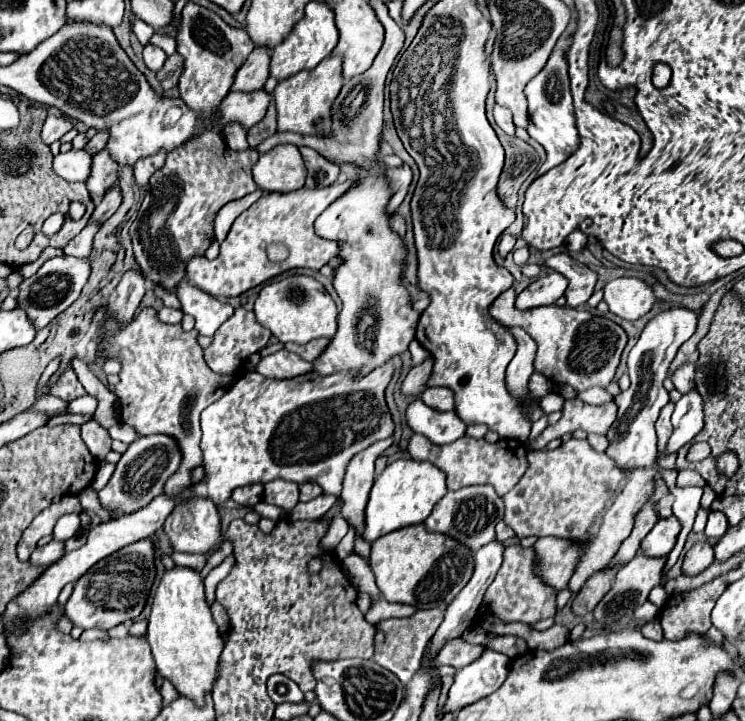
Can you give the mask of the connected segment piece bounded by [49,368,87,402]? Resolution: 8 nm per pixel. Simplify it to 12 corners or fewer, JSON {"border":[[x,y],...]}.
{"border":[[67,370],[49,384],[49,394],[65,402],[85,396],[75,370]]}

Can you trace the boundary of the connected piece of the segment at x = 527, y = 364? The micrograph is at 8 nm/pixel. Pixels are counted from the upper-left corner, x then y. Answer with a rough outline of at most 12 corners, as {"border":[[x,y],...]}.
{"border":[[517,326],[517,354],[507,366],[507,390],[525,408],[527,418],[543,416],[529,394],[537,346]]}

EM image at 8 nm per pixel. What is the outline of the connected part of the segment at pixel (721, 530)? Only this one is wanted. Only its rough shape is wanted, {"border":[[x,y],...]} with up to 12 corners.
{"border":[[709,512],[707,538],[721,538],[727,530],[725,514]]}

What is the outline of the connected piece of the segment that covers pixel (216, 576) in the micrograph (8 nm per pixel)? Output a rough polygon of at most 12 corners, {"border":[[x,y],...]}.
{"border":[[230,554],[204,580],[209,606],[215,600],[217,584],[229,574],[235,558]]}

